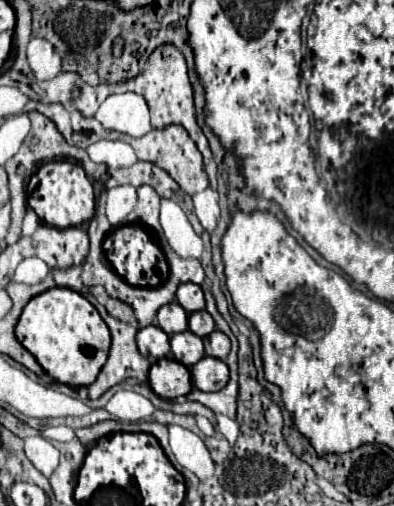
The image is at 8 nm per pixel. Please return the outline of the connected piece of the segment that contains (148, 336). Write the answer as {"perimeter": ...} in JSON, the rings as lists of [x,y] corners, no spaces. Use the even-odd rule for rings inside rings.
{"perimeter":[[[155,325],[143,327],[137,333],[137,347],[143,357],[157,361],[169,353],[169,335],[161,333],[161,329],[157,329]]]}

